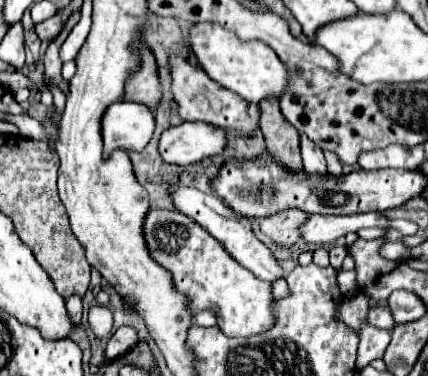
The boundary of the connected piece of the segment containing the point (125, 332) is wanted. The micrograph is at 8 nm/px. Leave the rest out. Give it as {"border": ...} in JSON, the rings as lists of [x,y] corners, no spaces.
{"border":[[[120,326],[112,338],[108,340],[106,346],[106,358],[108,360],[118,360],[120,356],[124,356],[128,350],[132,350],[138,344],[138,334],[132,326]]]}

